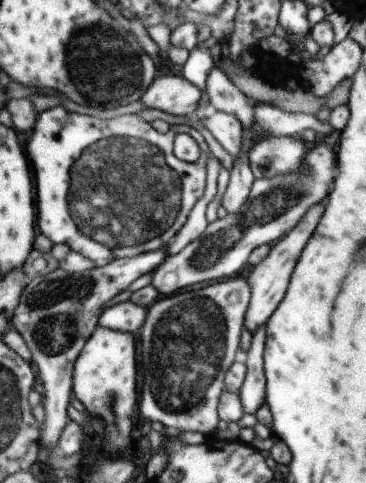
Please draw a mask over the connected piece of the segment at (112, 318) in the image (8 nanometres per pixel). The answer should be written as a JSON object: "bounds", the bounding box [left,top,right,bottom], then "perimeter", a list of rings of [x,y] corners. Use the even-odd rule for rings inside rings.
{"bounds":[97,300,148,333],"perimeter":[[[128,300],[104,310],[98,318],[97,327],[124,333],[139,333],[147,315],[148,309]]]}

